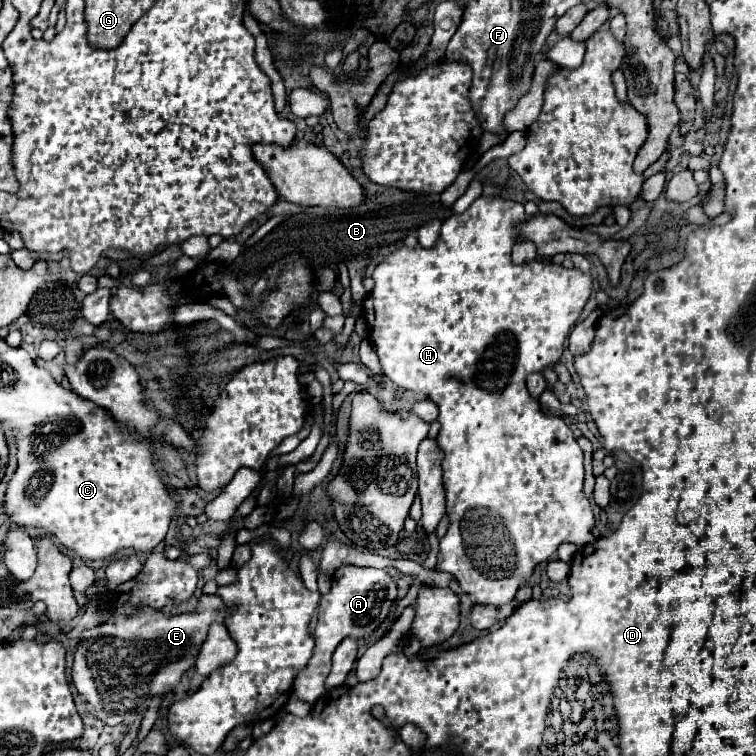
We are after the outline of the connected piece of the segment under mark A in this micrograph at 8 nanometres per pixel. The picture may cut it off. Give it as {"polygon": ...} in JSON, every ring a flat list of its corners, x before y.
{"polygon":[[342,565,334,575,332,575,332,589,322,595,320,607,318,607,318,623,314,629,314,655,308,663,308,667,298,675,294,683,292,697,314,703,318,701,320,695,324,695,324,681,330,673,332,667,332,653,338,647,338,643,346,637,352,639,362,639,370,637,374,629,384,623,384,619,390,613,390,607,394,599,398,597,398,587,394,579,384,571,384,569,370,569,370,567,356,567,356,565]]}

